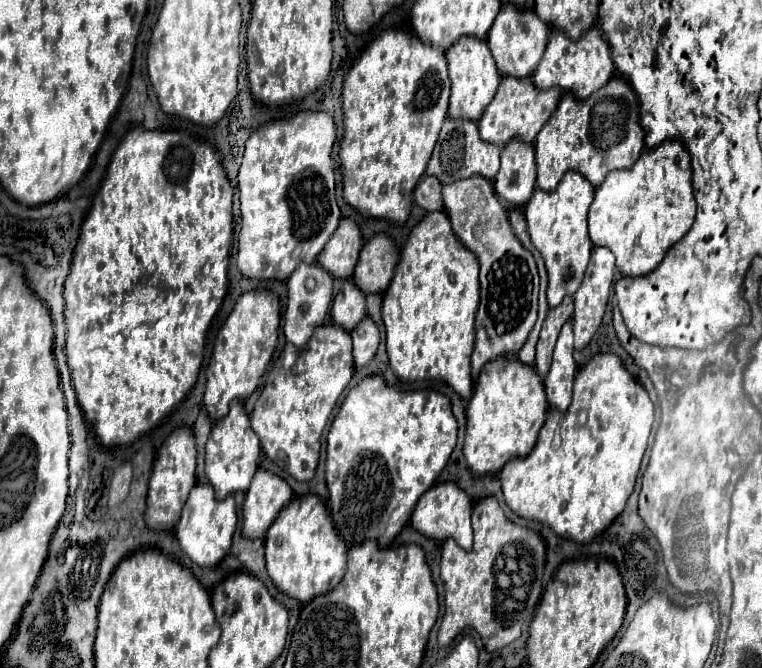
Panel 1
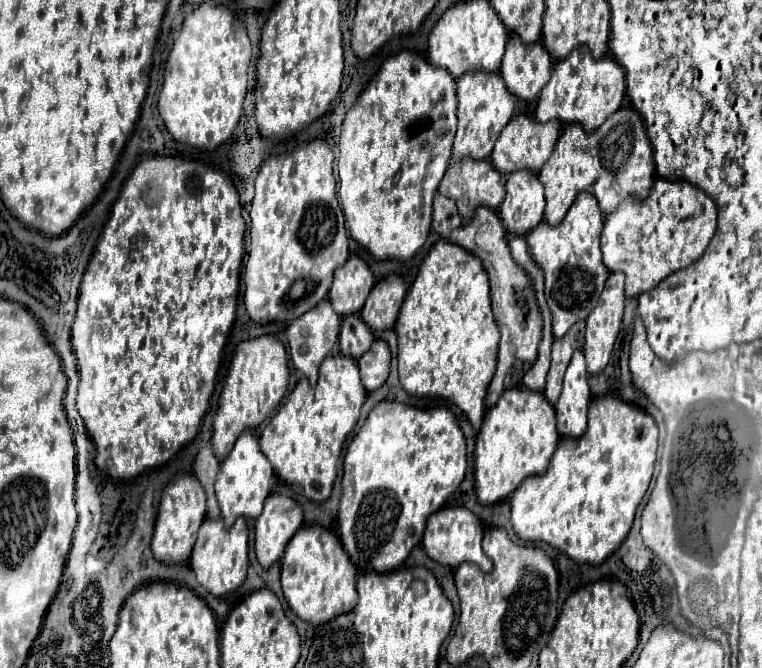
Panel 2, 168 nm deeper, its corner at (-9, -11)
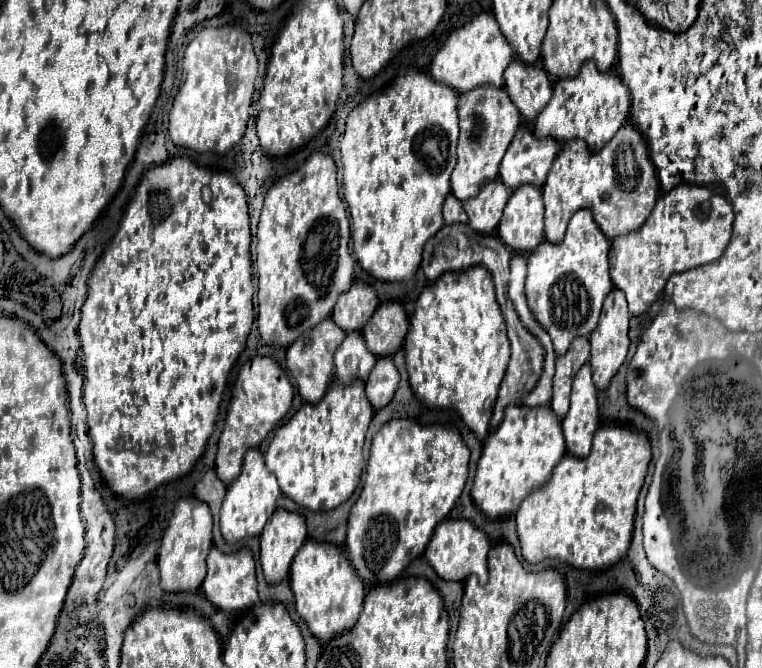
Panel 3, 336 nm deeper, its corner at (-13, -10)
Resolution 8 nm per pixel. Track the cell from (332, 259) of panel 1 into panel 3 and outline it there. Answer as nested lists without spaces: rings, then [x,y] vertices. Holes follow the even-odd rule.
[[[354,280],[354,284],[338,296],[332,320],[346,332],[362,330],[362,326],[368,322],[376,306],[378,306],[376,290],[362,280]]]

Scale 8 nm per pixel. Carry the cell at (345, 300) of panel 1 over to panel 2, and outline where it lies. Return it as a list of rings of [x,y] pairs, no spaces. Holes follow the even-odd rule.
[[[350,315],[342,319],[340,329],[340,353],[352,359],[360,359],[370,345],[374,343],[374,335],[366,329],[366,323],[358,315]]]

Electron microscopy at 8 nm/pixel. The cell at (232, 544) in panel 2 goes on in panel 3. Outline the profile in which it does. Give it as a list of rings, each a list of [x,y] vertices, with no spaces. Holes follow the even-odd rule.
[[[212,546],[208,554],[208,574],[202,582],[202,590],[214,606],[230,614],[240,614],[254,606],[258,602],[258,594],[256,594],[254,558],[250,548],[240,548],[238,552],[222,552],[218,546]]]

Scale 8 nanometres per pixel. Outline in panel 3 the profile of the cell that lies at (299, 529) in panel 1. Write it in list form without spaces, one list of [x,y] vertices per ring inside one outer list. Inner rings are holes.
[[[312,538],[306,540],[306,546],[302,546],[302,550],[298,550],[298,558],[294,558],[294,566],[290,568],[290,588],[294,592],[300,618],[320,640],[330,640],[334,634],[350,630],[360,618],[366,596],[364,582],[358,578],[358,574],[354,574],[354,568],[346,560],[342,548]]]

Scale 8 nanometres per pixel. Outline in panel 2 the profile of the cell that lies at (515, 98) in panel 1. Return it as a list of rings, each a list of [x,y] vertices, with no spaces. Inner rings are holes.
[[[518,115],[510,121],[510,127],[506,127],[506,131],[502,131],[502,135],[498,137],[498,143],[494,145],[494,151],[490,155],[492,167],[496,171],[500,171],[502,175],[510,175],[510,173],[520,171],[520,169],[540,171],[554,149],[558,135],[560,135],[560,123],[558,121],[536,123],[528,115]]]

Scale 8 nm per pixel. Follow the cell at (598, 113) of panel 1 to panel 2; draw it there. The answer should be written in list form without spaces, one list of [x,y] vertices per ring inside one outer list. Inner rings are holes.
[[[624,107],[610,115],[610,119],[606,119],[606,123],[594,133],[586,133],[580,125],[566,125],[554,153],[544,163],[538,177],[546,189],[544,221],[552,227],[566,217],[572,199],[582,191],[592,193],[598,199],[602,215],[616,211],[628,197],[646,199],[656,175],[642,117],[632,107]]]

